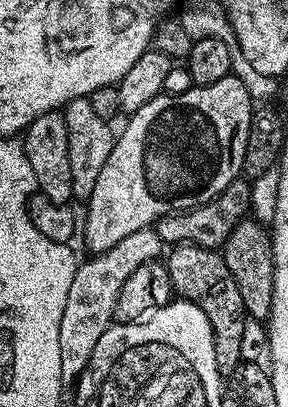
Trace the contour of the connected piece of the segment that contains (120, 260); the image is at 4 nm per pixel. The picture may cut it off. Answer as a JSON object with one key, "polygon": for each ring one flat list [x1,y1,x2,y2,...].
{"polygon":[[154,227,142,228,133,234,125,234,117,246,92,255,78,265,73,274,73,286,69,286,69,294,65,302,65,314,61,314,61,374,64,381,75,382,87,369,93,350,97,350,97,342,101,334,111,327,115,320,117,298,121,294,121,286,125,286,125,278,137,270,145,262,156,259,164,251,165,245,155,233]]}

